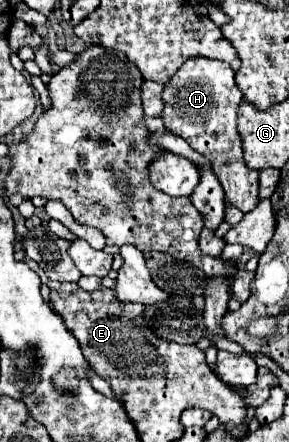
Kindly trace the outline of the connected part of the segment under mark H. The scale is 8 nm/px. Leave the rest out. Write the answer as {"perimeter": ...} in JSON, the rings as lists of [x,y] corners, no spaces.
{"perimeter":[[[189,57],[183,67],[169,79],[165,85],[165,127],[183,137],[197,153],[205,155],[221,181],[225,191],[225,201],[237,205],[243,213],[249,213],[257,207],[257,177],[259,171],[253,171],[245,165],[243,159],[243,141],[237,133],[237,115],[243,101],[243,93],[235,85],[235,71],[229,63],[207,57]]]}

